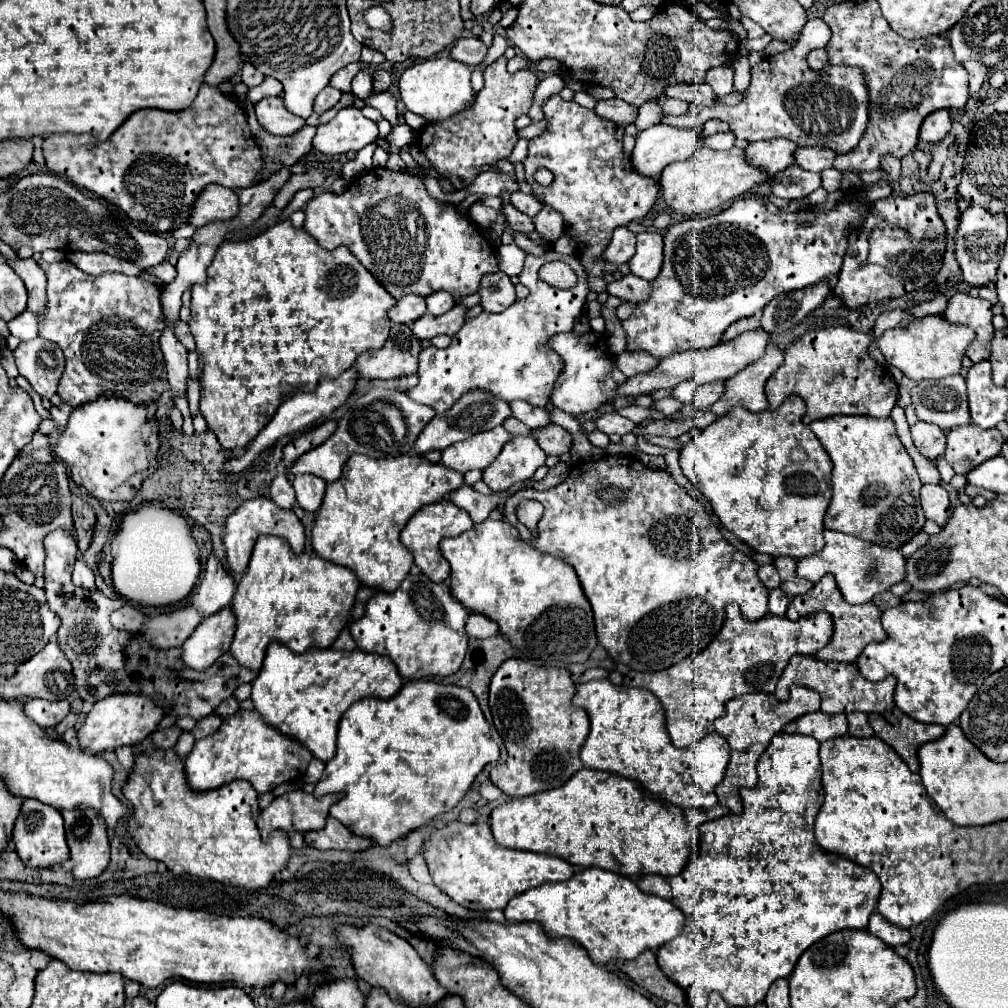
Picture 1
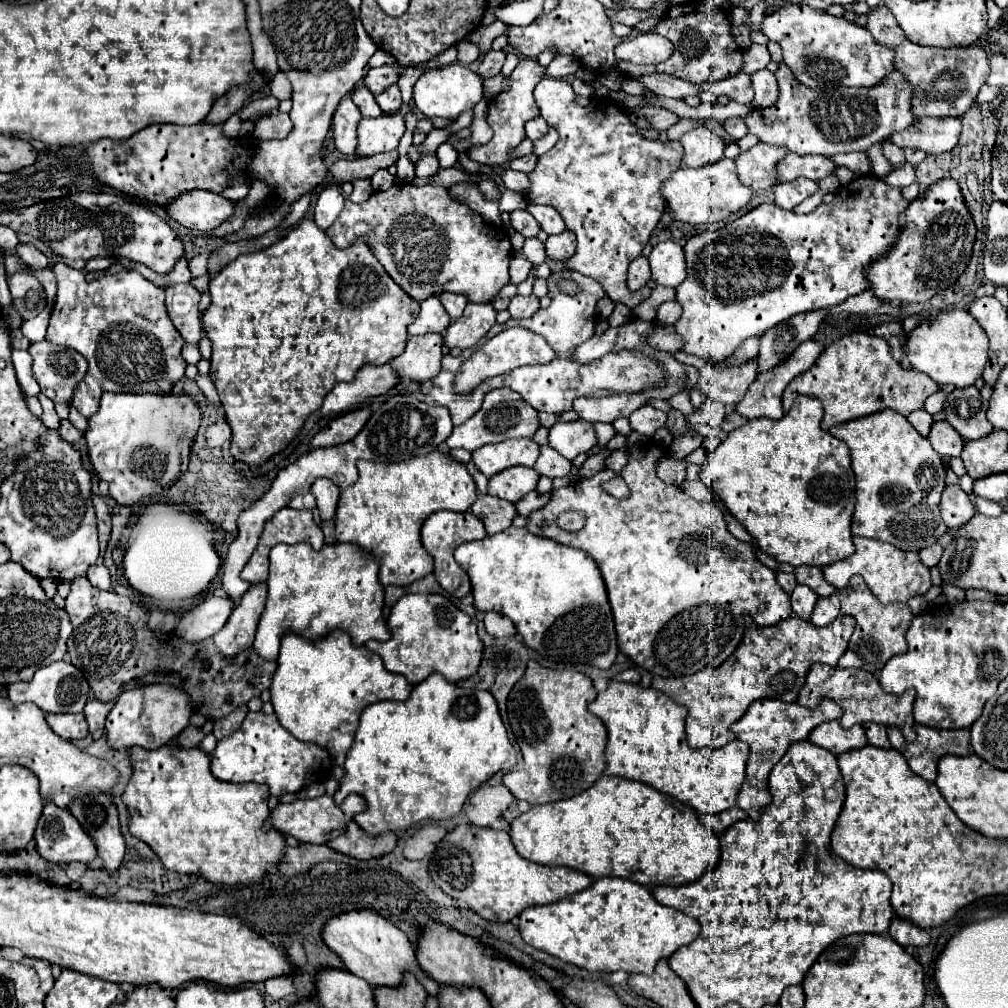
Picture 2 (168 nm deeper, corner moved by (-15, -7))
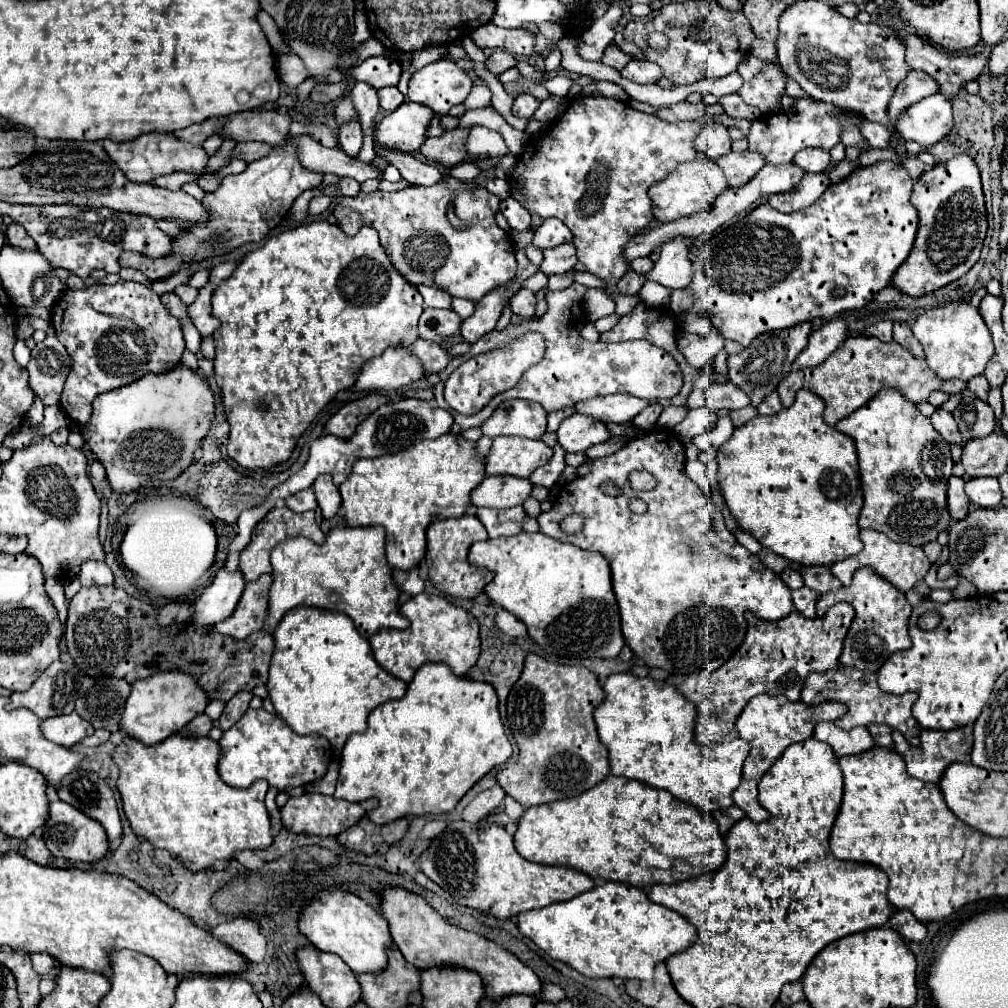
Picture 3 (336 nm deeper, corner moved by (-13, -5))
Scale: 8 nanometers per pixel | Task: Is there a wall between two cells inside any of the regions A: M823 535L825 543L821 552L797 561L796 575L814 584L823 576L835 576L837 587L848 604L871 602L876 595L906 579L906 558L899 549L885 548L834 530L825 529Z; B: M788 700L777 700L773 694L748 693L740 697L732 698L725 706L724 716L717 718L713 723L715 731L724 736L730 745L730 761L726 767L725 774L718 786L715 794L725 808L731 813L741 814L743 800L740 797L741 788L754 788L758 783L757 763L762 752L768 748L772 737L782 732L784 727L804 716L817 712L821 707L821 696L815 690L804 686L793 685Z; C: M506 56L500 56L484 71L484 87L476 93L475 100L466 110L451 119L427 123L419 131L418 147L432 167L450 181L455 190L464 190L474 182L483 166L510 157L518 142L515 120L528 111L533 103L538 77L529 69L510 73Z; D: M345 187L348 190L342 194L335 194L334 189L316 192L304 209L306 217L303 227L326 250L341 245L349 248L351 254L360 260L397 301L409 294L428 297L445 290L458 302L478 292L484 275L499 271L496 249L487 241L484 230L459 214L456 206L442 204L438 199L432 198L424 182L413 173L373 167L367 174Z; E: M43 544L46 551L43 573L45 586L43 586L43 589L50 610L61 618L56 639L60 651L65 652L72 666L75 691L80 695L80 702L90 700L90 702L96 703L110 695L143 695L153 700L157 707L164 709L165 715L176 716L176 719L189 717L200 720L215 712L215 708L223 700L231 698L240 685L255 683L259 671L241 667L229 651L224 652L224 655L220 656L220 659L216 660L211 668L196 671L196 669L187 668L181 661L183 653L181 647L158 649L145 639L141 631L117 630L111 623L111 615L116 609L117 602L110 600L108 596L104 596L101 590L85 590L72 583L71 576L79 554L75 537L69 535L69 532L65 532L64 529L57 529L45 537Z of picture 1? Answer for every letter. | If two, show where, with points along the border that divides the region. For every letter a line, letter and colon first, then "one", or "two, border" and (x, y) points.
A: one
B: one
C: one
D: one
E: one

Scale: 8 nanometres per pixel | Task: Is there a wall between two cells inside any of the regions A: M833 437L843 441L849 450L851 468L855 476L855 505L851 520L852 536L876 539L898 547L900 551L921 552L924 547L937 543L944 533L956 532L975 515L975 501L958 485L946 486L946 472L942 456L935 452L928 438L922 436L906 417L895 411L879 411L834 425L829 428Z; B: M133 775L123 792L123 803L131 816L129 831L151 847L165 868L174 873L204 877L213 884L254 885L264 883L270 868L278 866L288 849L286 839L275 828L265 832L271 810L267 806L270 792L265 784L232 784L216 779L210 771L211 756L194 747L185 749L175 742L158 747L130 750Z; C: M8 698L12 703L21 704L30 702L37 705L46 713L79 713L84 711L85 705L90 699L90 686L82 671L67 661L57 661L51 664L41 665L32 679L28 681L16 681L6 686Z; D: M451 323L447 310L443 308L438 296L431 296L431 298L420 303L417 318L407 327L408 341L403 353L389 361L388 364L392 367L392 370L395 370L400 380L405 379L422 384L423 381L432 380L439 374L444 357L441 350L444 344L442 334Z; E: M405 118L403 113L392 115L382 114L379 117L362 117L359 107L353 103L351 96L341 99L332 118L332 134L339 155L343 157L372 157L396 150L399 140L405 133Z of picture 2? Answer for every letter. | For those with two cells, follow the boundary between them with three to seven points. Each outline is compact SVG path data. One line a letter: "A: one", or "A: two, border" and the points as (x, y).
A: two, border (946, 486), (941, 491), (938, 506), (940, 518), (949, 531)
B: one
C: one
D: two, border (441, 334), (438, 332), (426, 332), (408, 336)
E: two, border (362, 117), (355, 127), (356, 142), (354, 155)

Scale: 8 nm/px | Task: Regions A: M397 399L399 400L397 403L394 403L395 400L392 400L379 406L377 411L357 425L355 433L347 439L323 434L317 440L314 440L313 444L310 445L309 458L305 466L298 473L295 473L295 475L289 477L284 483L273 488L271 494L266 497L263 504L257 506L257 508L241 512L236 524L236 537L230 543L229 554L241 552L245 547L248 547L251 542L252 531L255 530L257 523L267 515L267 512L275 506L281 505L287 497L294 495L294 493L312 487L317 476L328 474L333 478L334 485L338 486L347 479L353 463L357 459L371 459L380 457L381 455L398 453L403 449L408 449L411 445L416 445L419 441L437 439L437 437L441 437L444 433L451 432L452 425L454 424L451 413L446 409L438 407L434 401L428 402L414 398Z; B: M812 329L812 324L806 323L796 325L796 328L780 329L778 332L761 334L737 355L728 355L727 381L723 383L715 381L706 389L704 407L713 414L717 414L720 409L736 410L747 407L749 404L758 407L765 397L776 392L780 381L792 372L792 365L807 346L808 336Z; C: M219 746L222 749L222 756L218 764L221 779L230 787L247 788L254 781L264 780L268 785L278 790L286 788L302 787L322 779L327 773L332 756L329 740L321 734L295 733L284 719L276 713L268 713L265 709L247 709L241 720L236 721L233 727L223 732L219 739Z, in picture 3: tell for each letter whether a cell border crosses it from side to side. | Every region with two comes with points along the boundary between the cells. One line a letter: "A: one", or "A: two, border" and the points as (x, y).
A: one
B: two, border (727, 381), (735, 384), (745, 394), (750, 403)
C: one

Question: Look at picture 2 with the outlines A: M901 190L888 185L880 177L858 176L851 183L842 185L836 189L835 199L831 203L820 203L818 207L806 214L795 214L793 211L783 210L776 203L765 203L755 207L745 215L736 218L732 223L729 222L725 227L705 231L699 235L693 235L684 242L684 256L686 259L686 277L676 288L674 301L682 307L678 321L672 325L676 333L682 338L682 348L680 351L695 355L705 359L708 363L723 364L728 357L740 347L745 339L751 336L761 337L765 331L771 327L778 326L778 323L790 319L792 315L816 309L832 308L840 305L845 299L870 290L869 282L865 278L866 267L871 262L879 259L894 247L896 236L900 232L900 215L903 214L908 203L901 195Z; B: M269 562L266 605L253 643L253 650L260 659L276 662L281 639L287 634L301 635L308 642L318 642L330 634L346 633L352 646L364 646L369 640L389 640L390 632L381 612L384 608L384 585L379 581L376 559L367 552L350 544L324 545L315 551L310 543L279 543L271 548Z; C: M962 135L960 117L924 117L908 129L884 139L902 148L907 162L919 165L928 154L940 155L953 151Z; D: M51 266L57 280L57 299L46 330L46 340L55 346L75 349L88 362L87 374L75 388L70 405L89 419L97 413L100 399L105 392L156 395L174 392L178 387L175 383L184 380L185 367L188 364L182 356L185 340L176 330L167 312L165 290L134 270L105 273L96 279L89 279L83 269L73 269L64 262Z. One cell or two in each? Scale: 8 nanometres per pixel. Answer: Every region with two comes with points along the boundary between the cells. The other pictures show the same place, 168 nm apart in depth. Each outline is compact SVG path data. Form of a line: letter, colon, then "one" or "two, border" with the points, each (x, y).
A: one
B: one
C: two, border (902, 148), (904, 146), (913, 146), (921, 148), (928, 153)
D: one

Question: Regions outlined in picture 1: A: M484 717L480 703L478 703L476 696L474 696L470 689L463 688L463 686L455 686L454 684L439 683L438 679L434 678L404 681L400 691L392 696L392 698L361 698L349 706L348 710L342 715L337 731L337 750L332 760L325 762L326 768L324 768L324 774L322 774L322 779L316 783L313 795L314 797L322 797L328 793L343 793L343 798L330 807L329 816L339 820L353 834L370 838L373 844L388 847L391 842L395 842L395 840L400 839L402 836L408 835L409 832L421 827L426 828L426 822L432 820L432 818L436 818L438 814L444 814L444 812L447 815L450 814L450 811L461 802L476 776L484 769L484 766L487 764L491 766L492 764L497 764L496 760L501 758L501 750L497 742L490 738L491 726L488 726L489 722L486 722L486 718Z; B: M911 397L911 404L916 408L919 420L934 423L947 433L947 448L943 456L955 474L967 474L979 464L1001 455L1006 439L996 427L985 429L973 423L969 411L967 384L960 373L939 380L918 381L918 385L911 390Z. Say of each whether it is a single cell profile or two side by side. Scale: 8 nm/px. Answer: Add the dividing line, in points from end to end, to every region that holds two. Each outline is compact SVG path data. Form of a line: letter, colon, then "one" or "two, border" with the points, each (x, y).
A: one
B: two, border (972, 423), (952, 427), (946, 432)

